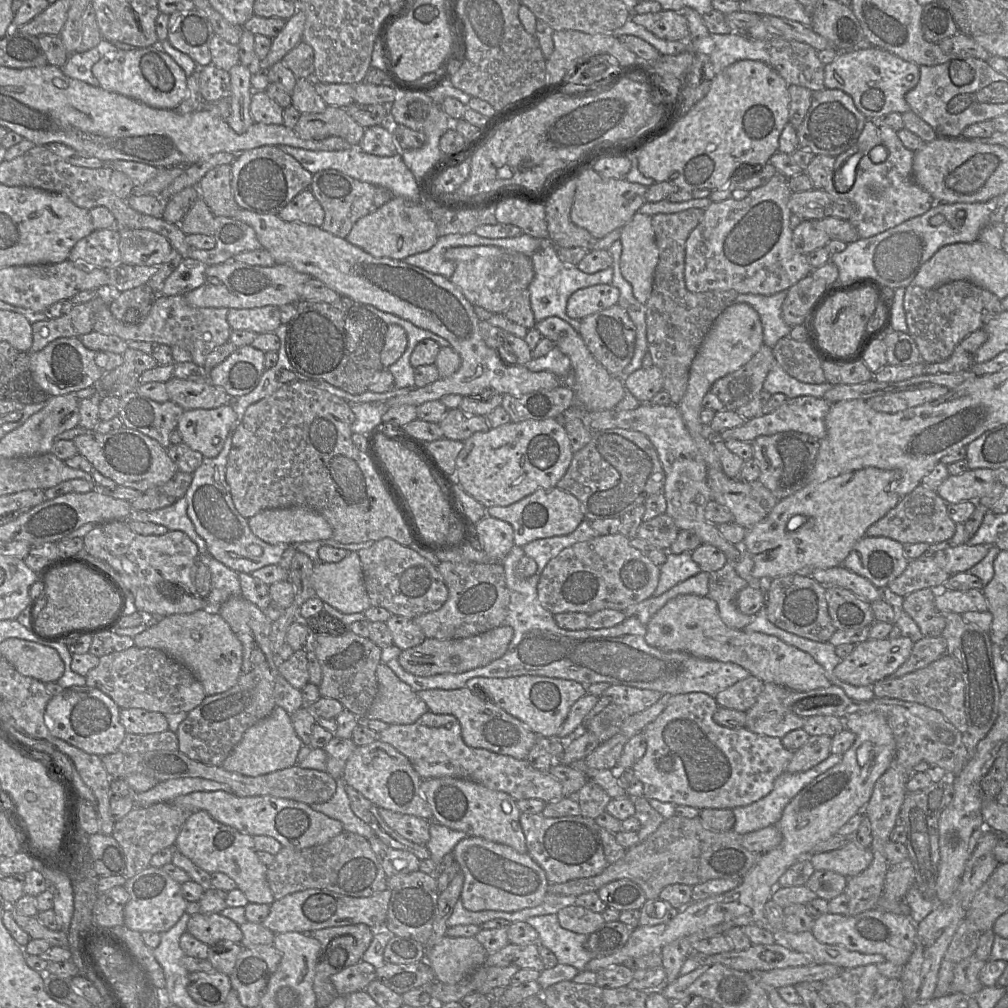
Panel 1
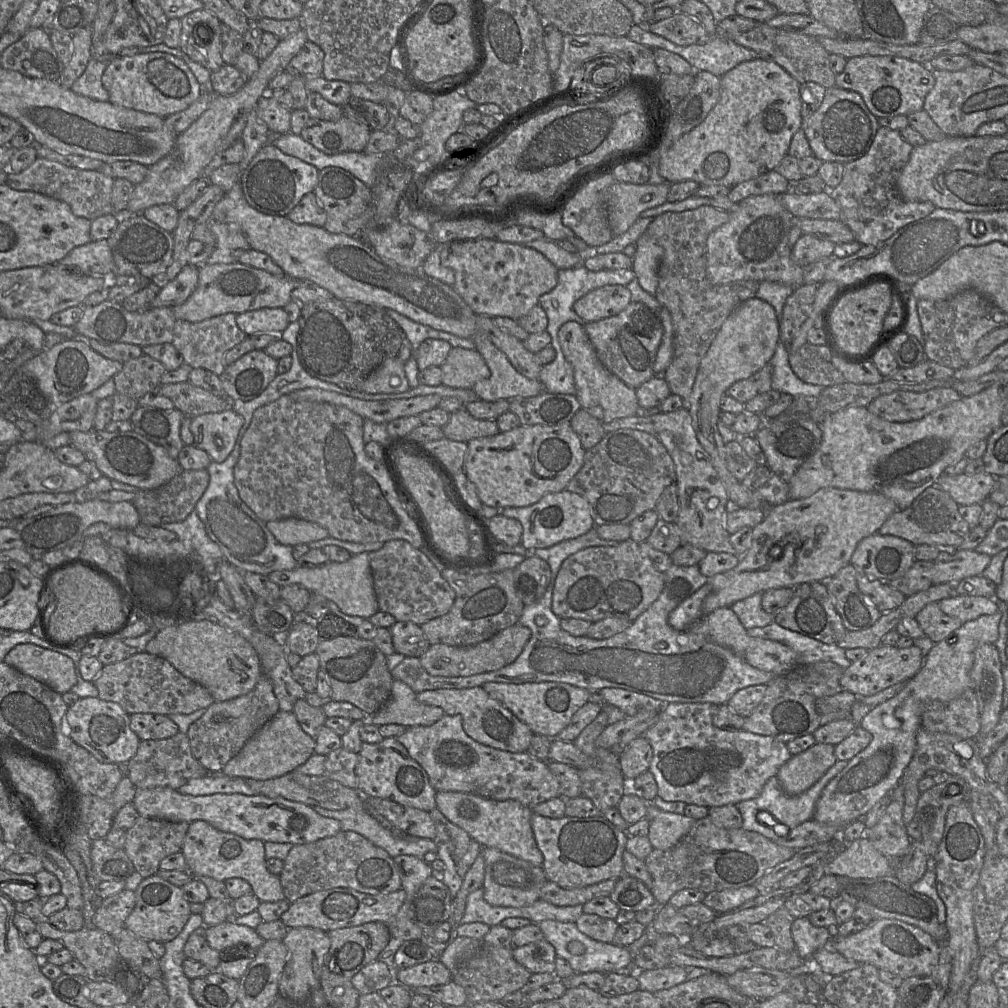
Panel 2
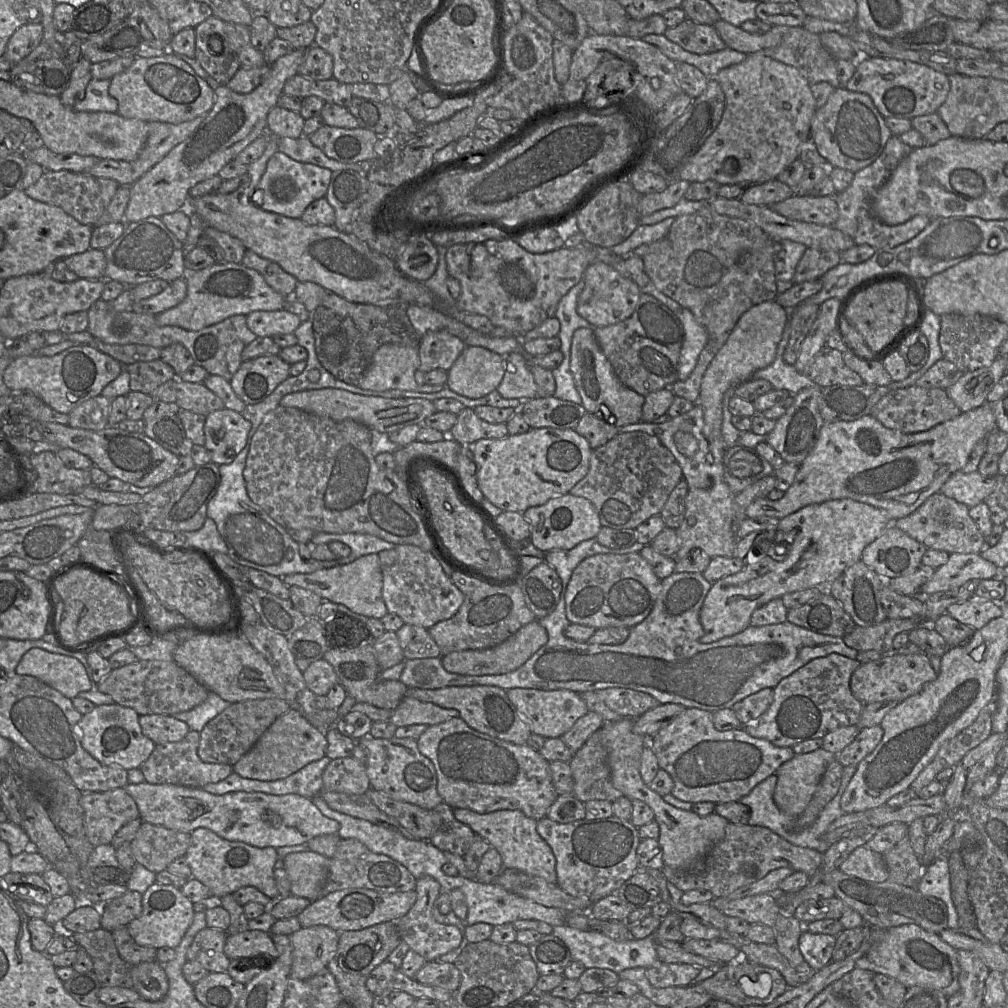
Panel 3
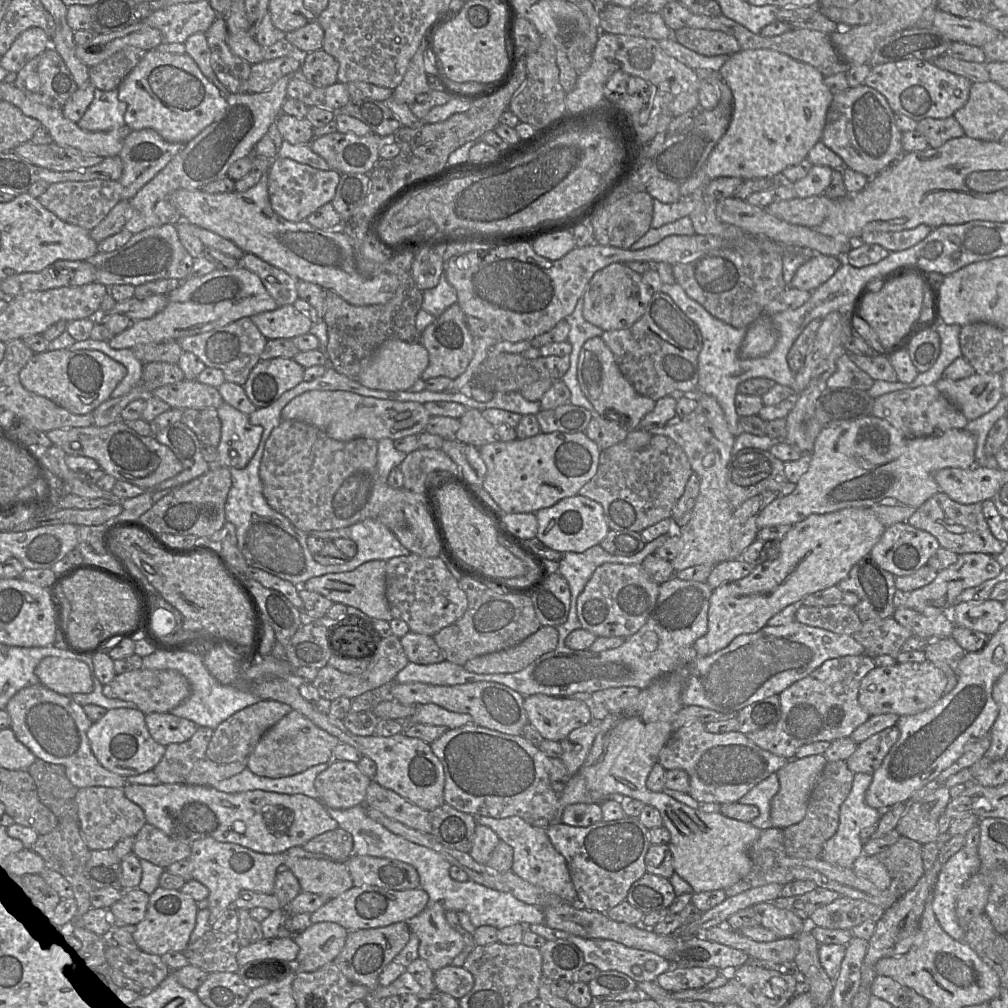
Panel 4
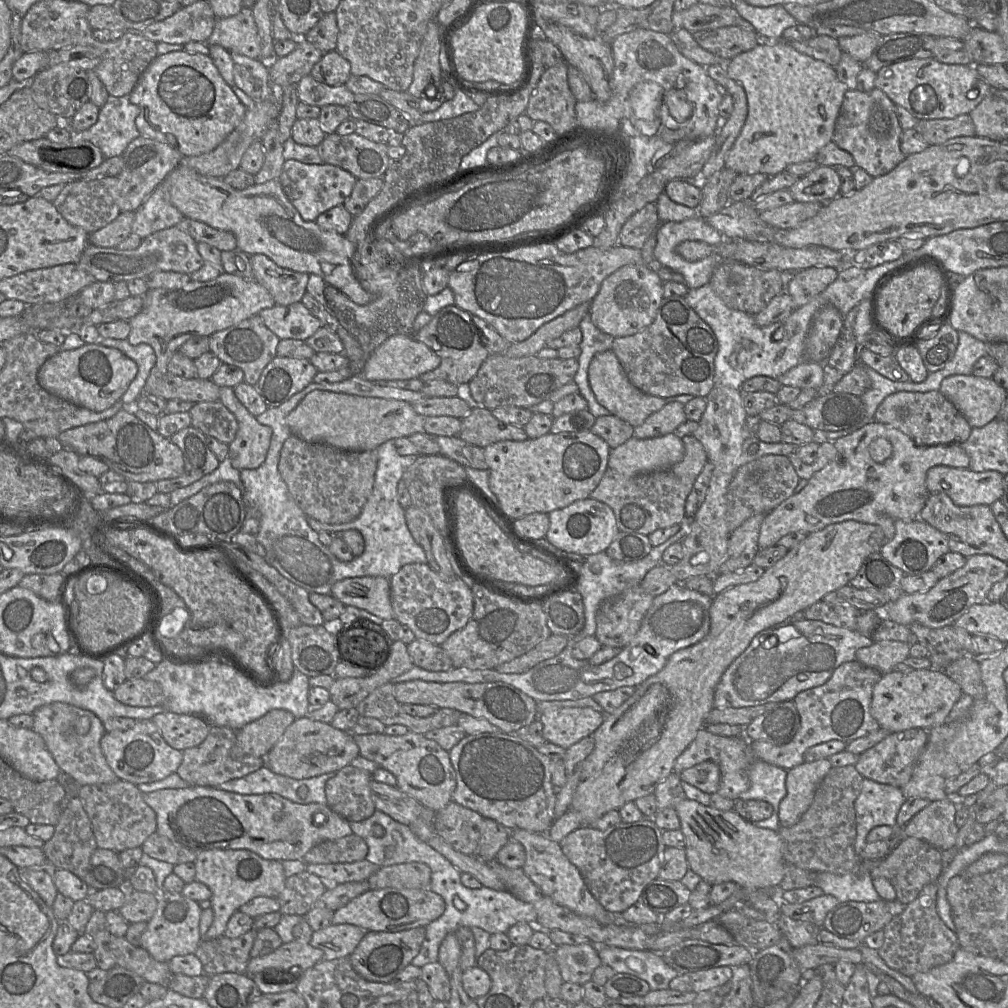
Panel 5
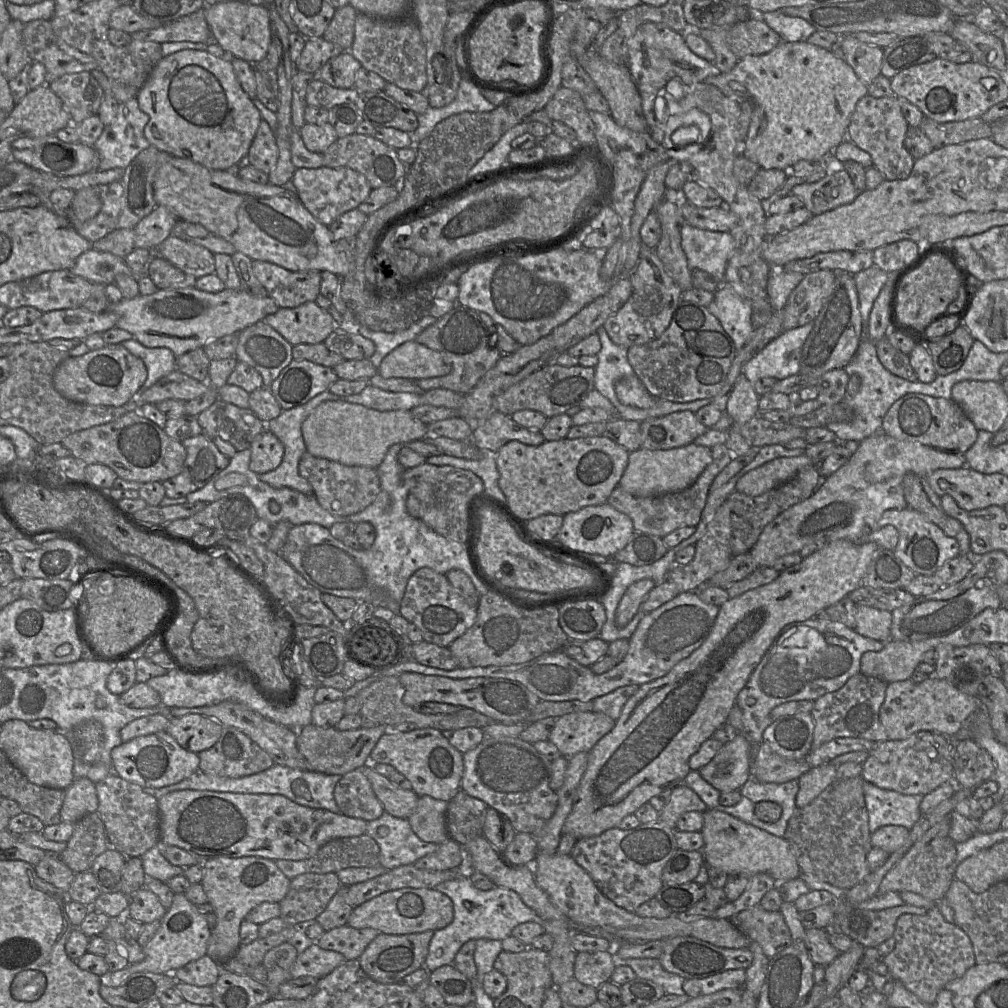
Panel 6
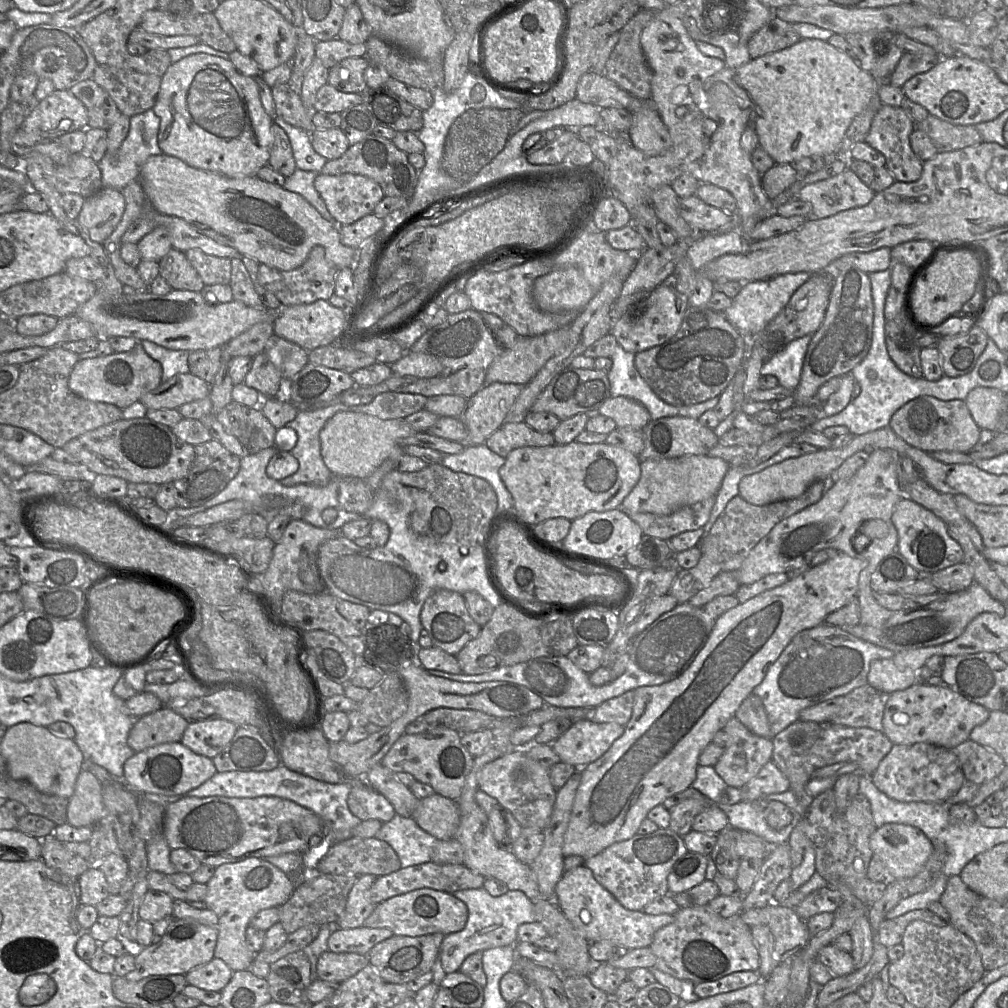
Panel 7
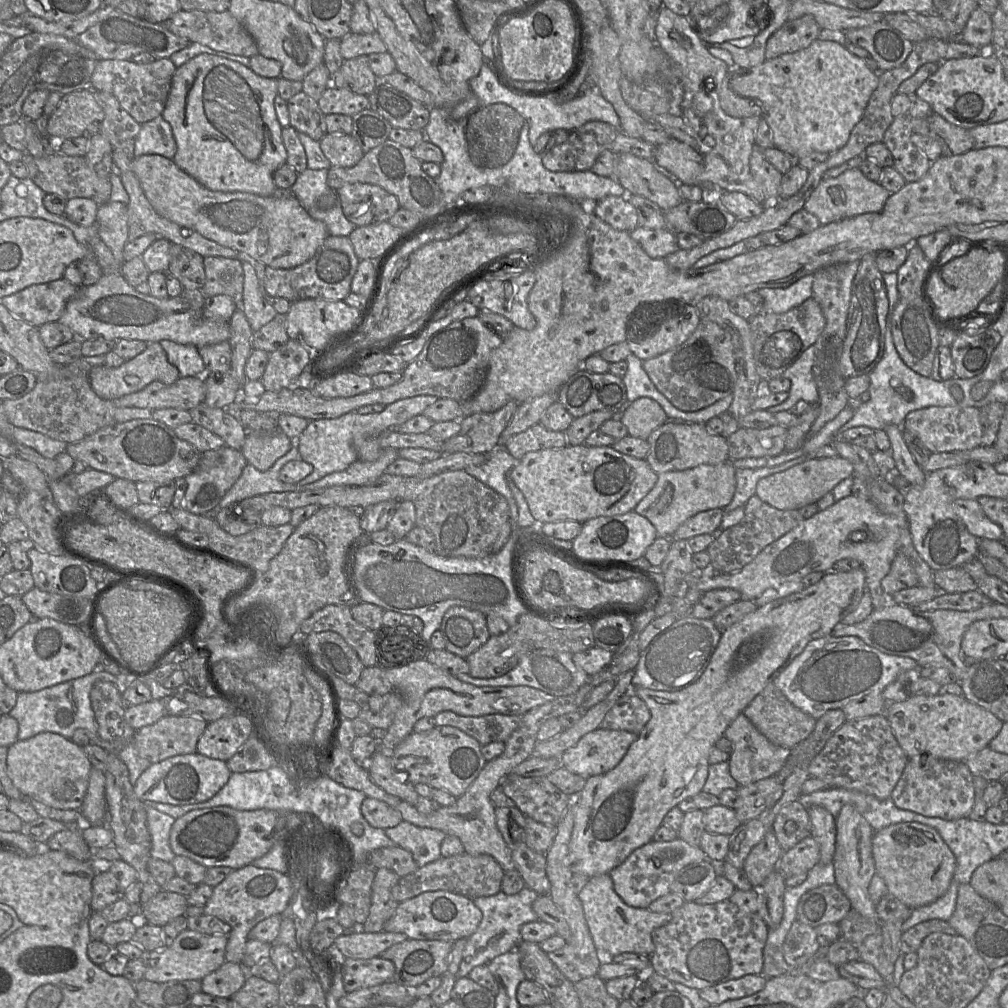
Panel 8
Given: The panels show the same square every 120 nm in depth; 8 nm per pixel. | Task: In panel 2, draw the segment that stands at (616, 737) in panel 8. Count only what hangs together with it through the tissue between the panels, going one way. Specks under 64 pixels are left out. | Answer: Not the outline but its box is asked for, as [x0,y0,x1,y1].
[482,682,589,738]

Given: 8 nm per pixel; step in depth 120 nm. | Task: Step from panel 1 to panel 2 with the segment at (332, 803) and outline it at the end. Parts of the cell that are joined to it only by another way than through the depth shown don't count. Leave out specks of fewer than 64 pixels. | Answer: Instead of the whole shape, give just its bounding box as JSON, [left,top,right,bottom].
[313,806,437,863]

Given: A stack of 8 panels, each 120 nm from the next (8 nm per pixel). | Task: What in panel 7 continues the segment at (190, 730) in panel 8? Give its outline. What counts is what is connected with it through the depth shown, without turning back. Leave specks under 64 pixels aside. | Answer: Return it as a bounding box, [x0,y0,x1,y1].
[127,707,189,752]

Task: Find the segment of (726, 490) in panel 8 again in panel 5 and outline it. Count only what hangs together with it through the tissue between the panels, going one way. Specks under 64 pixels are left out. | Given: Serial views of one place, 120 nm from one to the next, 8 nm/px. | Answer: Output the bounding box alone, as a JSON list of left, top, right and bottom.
[608,433,684,477]

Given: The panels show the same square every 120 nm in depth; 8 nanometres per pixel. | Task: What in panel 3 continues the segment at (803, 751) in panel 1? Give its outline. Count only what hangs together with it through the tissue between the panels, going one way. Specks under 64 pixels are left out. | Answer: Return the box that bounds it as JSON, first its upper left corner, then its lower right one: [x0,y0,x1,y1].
[773,748,835,817]

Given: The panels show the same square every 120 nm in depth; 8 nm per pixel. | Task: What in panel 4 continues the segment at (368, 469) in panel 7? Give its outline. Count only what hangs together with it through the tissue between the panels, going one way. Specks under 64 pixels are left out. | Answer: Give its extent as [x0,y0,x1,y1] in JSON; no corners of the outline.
[282,390,430,441]

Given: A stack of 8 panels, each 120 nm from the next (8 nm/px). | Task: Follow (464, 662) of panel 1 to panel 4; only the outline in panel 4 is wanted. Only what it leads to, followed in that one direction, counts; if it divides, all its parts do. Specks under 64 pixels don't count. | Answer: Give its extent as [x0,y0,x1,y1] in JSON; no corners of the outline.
[465,626,559,674]

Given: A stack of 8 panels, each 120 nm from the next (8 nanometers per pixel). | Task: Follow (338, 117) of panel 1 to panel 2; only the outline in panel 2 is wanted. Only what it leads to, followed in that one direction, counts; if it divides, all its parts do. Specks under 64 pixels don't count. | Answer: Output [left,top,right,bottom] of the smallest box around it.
[300,116,370,155]

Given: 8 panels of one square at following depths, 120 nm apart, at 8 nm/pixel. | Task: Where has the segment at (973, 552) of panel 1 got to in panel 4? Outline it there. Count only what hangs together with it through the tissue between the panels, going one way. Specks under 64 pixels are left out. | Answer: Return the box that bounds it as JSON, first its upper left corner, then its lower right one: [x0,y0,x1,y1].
[898,553,1002,615]

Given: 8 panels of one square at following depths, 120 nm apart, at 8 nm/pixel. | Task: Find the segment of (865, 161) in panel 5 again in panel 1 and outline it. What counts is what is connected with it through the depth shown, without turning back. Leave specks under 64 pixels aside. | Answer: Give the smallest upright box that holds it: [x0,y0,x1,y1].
[797,88,868,157]

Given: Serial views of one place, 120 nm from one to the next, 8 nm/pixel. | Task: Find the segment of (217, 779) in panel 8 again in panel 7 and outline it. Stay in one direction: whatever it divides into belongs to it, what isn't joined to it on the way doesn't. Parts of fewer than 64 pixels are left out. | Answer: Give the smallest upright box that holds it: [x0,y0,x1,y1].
[124,742,217,796]

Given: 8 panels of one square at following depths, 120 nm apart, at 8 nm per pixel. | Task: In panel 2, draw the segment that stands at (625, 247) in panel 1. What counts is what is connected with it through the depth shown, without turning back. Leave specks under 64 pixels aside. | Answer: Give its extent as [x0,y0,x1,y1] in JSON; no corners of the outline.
[632,232,664,295]

